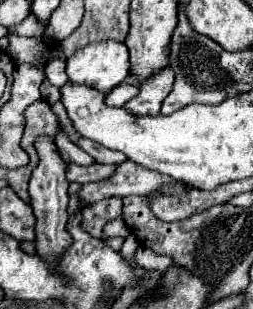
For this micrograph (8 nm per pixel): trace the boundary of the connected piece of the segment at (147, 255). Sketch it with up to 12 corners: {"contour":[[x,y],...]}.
{"contour":[[146,247],[134,253],[136,265],[148,271],[166,273],[170,257]]}

